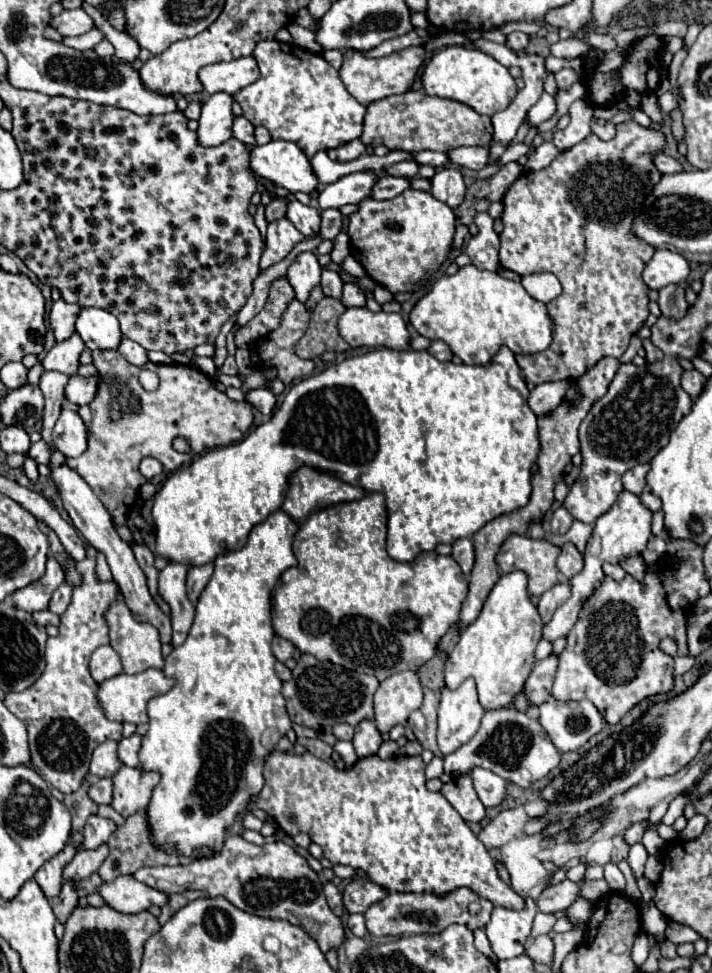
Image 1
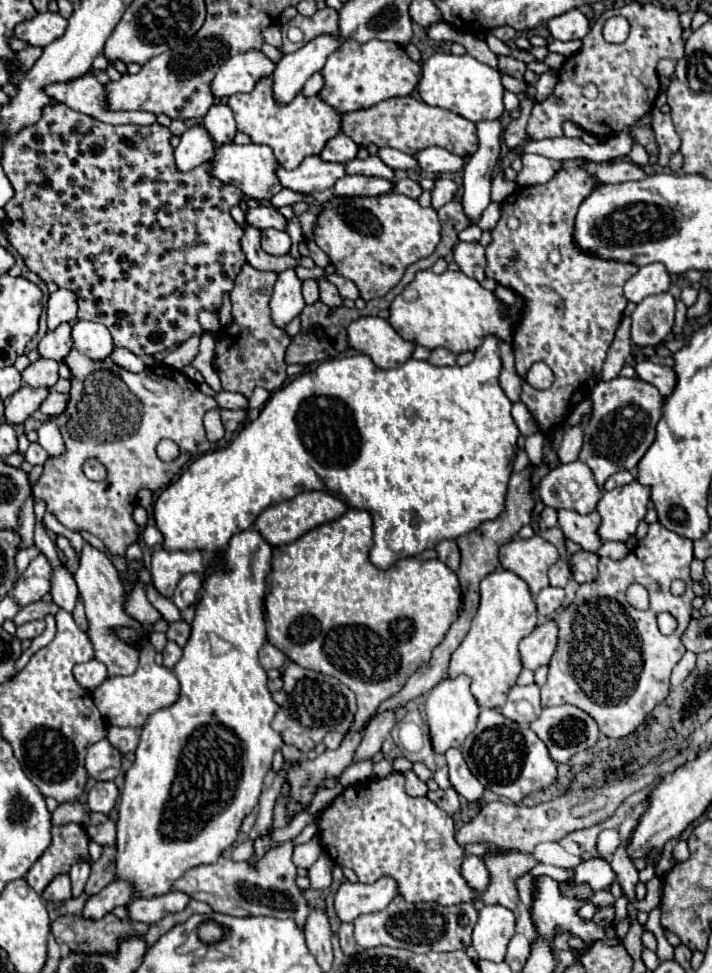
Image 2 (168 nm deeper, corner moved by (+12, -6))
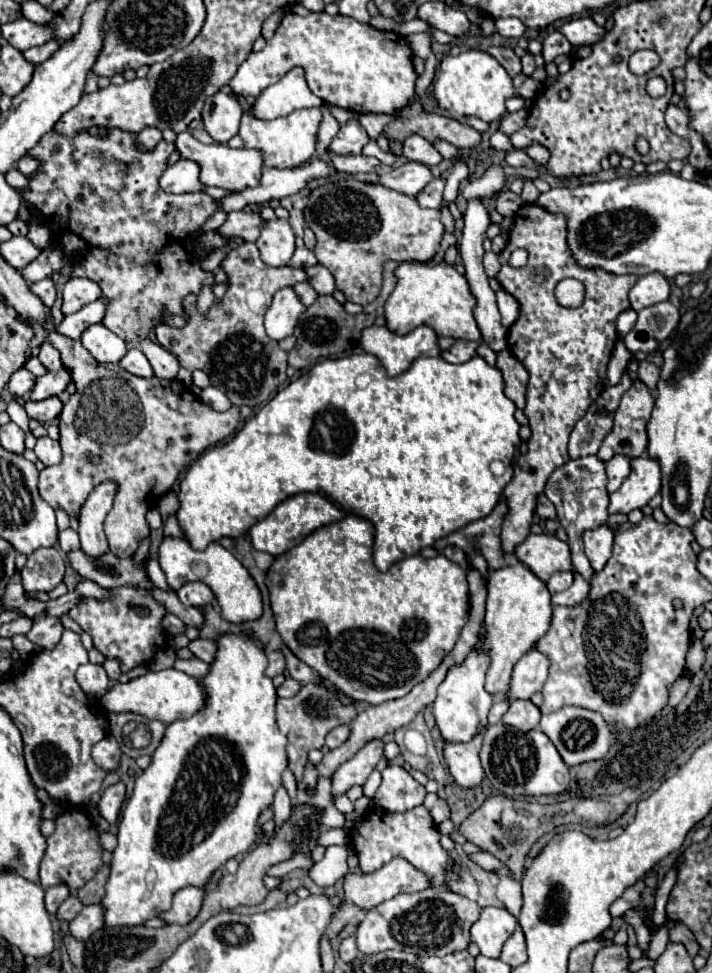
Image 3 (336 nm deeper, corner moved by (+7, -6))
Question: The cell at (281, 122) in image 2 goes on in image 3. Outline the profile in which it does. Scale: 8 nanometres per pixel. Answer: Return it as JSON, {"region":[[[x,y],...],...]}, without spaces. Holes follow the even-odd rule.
{"region":[[[319,108],[293,110],[289,116],[275,118],[275,120],[251,118],[249,110],[245,110],[245,114],[241,118],[239,136],[243,138],[245,148],[259,150],[263,154],[263,166],[267,166],[267,168],[297,168],[297,166],[301,166],[301,162],[309,160],[315,154],[319,122],[321,122]]]}

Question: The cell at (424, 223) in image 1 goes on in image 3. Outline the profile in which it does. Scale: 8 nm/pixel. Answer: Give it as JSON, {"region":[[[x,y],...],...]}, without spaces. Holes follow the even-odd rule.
{"region":[[[343,178],[335,186],[315,188],[303,210],[307,226],[317,238],[315,256],[333,278],[347,302],[367,306],[381,294],[381,268],[387,260],[431,260],[443,236],[439,210],[427,210],[415,198],[385,188],[383,184],[365,184],[355,178]]]}

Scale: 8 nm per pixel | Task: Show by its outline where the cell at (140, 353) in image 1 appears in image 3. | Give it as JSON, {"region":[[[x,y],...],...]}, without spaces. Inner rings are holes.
{"region":[[[131,348],[121,360],[119,360],[119,366],[125,368],[127,372],[135,374],[135,376],[141,376],[141,378],[151,378],[153,376],[153,368],[147,360],[147,356],[137,350],[137,348]]]}

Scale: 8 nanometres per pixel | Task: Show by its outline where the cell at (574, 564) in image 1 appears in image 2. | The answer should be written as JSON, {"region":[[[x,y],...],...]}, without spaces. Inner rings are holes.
{"region":[[[558,558],[556,564],[550,566],[548,576],[550,576],[550,586],[564,588],[568,584],[568,580],[570,580],[570,568],[568,568],[568,564],[562,558]]]}

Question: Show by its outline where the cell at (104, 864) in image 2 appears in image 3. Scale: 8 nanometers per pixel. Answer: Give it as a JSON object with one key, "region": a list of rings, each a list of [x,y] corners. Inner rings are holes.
{"region":[[[103,866],[99,870],[99,874],[95,874],[93,880],[89,880],[83,888],[77,890],[77,898],[81,900],[83,906],[99,904],[99,898],[103,898],[103,890],[105,890],[105,882],[107,882],[107,870],[109,870],[109,866]]]}

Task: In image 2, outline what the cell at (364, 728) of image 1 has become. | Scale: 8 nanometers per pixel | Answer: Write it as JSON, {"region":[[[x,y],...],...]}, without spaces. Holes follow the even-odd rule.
{"region":[[[348,508],[348,512],[342,518],[320,524],[320,526],[312,528],[310,532],[306,532],[304,536],[300,536],[298,540],[290,542],[286,546],[276,546],[274,556],[272,556],[272,574],[268,574],[268,578],[266,578],[266,586],[268,586],[266,600],[264,600],[264,606],[266,606],[266,640],[270,644],[278,646],[298,666],[312,668],[312,670],[318,670],[322,674],[334,676],[342,684],[346,684],[350,690],[356,692],[358,712],[356,712],[356,718],[354,718],[354,722],[350,726],[350,732],[360,732],[364,728],[366,720],[376,712],[376,708],[384,700],[388,700],[390,696],[398,694],[402,690],[402,686],[406,684],[406,680],[410,678],[410,674],[430,660],[432,650],[438,646],[438,642],[442,642],[442,638],[446,636],[446,630],[450,628],[454,618],[458,618],[458,608],[460,608],[460,584],[458,584],[458,578],[444,562],[440,562],[440,560],[404,558],[402,562],[394,564],[390,570],[378,570],[368,558],[370,548],[372,548],[372,516],[366,510]]]}

